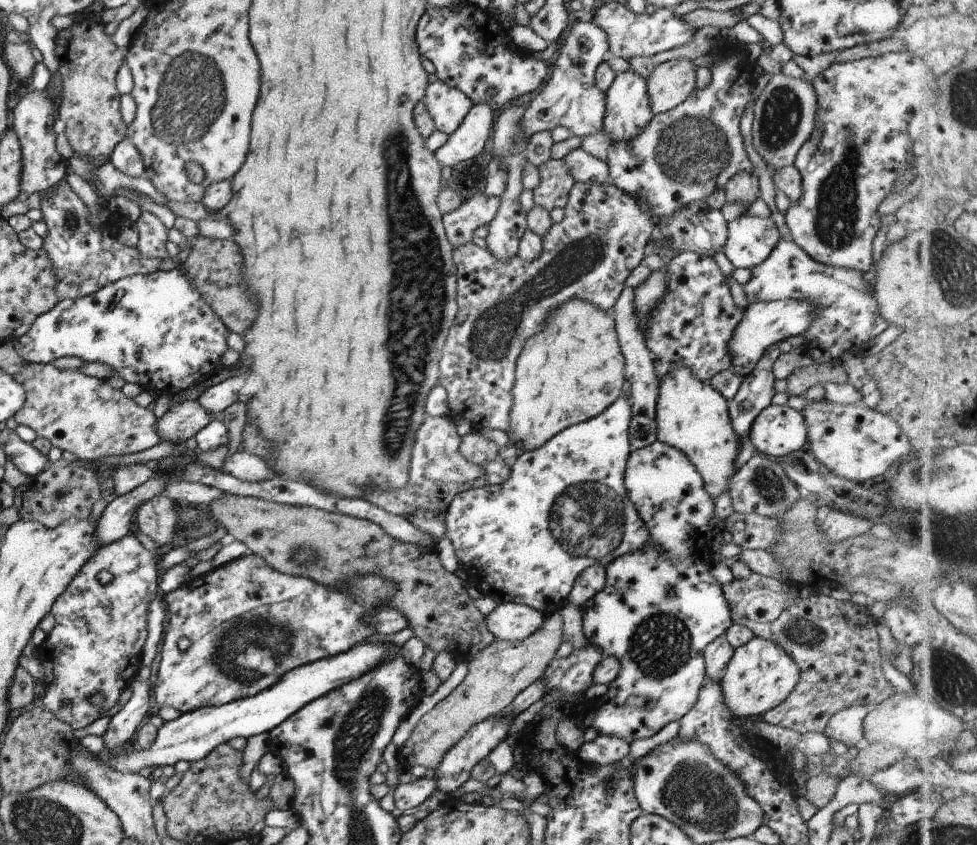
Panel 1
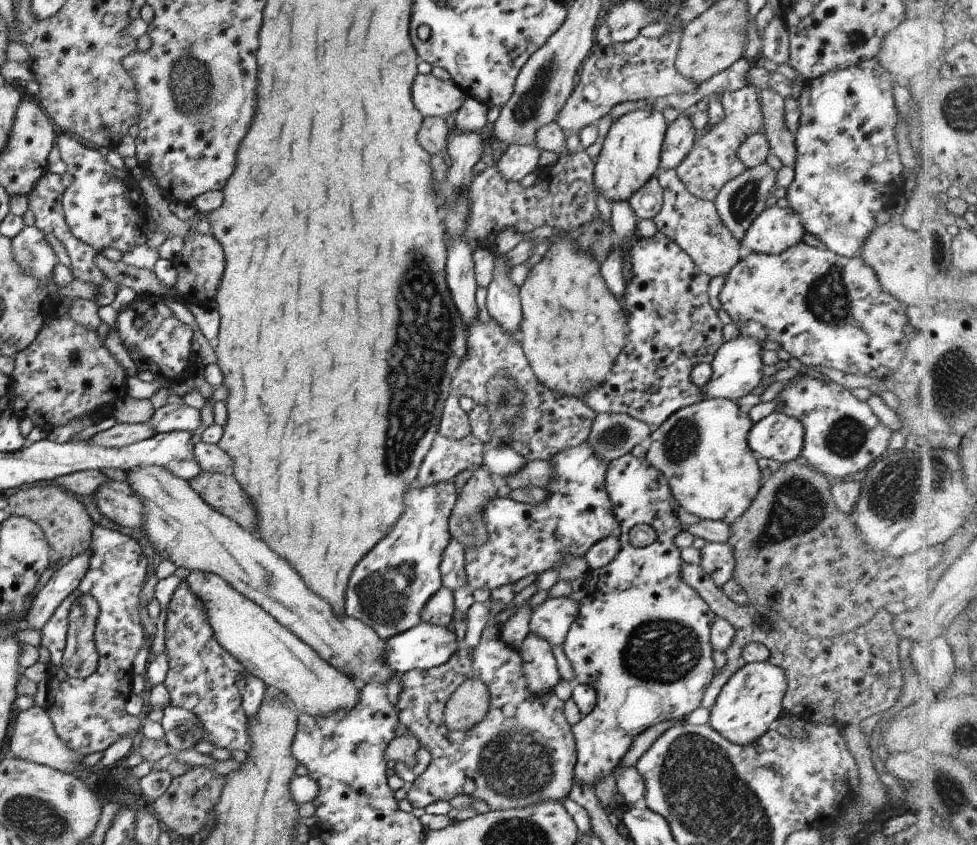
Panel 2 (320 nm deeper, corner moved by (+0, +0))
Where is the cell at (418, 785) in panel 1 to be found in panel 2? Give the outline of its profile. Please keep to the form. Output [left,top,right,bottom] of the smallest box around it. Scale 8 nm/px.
[395,620,576,811]

